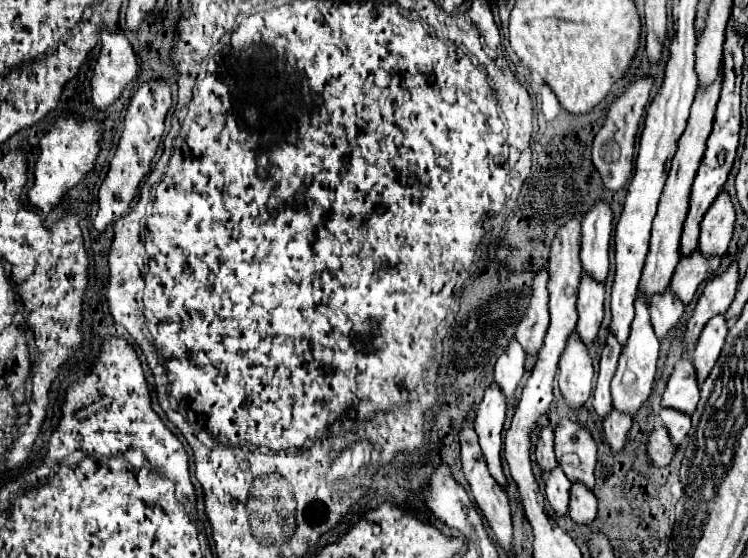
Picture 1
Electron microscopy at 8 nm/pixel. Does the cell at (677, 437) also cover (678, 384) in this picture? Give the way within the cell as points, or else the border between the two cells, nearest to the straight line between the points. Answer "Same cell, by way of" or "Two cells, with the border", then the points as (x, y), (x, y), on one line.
Two cells, with the border (662, 407), (674, 408), (676, 411), (685, 412), (686, 415), (691, 415)

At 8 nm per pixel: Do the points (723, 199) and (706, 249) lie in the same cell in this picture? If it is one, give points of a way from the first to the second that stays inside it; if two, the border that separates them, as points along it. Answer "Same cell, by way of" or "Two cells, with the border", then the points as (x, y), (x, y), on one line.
Same cell, by way of (727, 221)

